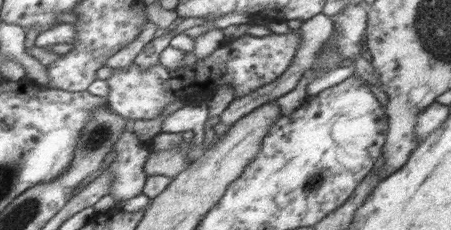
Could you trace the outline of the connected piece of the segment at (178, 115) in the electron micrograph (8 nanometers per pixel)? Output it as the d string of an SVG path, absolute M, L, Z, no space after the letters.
M194 103L182 106L160 121L160 131L163 133L179 133L192 131L196 136L202 133L203 124L207 119L207 105Z

